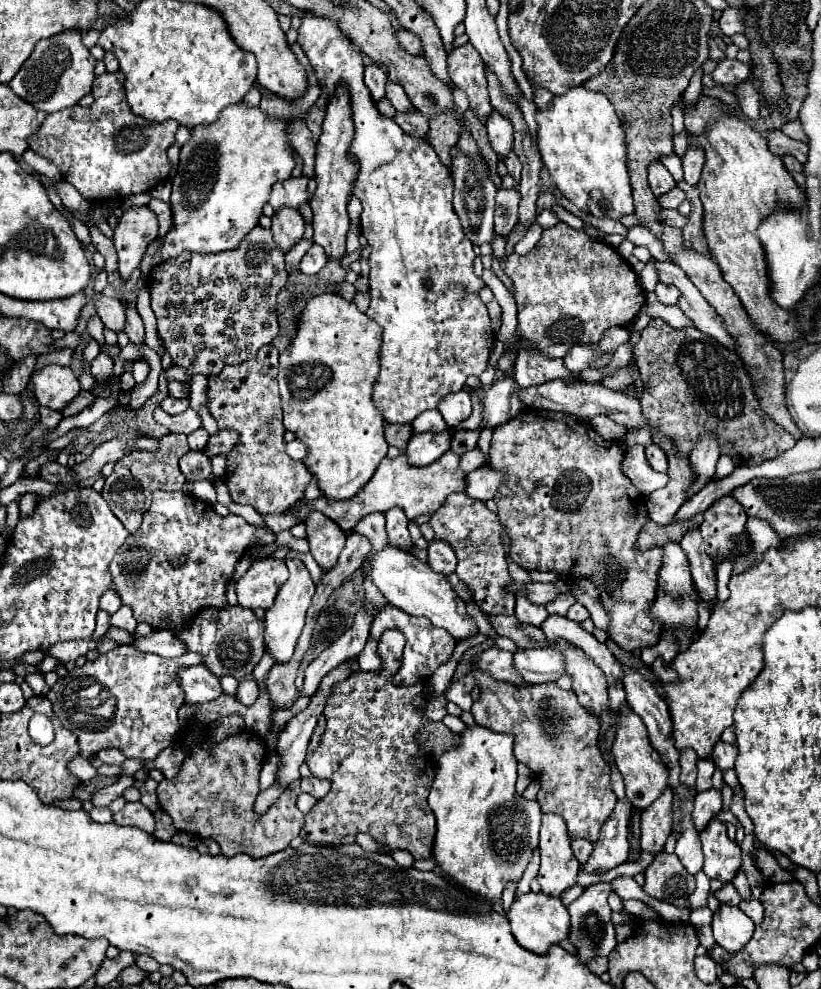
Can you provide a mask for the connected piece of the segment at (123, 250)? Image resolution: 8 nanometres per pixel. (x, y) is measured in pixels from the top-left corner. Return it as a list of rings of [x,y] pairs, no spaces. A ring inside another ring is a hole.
[[[147,206],[129,208],[123,212],[115,226],[115,248],[119,254],[119,274],[127,282],[133,270],[139,268],[139,262],[147,246],[159,236],[159,224],[155,212]]]

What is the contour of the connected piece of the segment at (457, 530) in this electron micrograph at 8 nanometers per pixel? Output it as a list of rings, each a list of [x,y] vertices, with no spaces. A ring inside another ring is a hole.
[[[451,494],[443,508],[439,508],[429,520],[435,540],[447,540],[449,546],[457,554],[457,576],[467,582],[471,592],[475,594],[477,606],[481,606],[487,614],[513,614],[515,594],[507,590],[507,582],[511,582],[511,574],[507,570],[507,558],[501,544],[501,524],[495,512],[491,512],[485,502],[473,500],[467,494]]]

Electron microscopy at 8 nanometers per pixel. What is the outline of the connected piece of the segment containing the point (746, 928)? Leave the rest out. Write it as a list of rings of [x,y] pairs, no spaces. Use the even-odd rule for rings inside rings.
[[[721,904],[719,910],[713,912],[711,928],[719,946],[723,946],[727,952],[739,952],[751,940],[755,924],[737,906]]]

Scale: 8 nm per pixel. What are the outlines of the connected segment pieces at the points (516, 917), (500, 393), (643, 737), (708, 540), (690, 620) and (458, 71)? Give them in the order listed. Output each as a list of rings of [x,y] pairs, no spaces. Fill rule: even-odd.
[[[543,892],[539,894],[525,894],[521,898],[517,898],[513,904],[511,904],[511,910],[507,912],[507,918],[509,918],[509,924],[511,924],[511,932],[515,936],[515,940],[529,952],[535,952],[535,954],[547,954],[551,946],[559,944],[561,940],[567,940],[567,934],[569,934],[569,912],[567,908],[563,906],[563,902],[559,898],[553,898],[553,896],[547,896]]]
[[[501,378],[487,390],[485,398],[481,400],[483,402],[483,424],[487,428],[501,426],[527,408],[523,406],[523,402],[519,402],[519,390],[521,388],[515,386],[513,378]]]
[[[631,712],[631,714],[619,714],[619,724],[617,724],[617,738],[613,744],[613,756],[617,762],[617,768],[625,780],[625,790],[627,798],[635,808],[647,808],[663,794],[663,790],[669,786],[667,782],[667,768],[663,766],[663,760],[659,754],[655,754],[655,748],[651,746],[647,738],[647,730],[643,720]]]
[[[723,496],[715,500],[703,514],[701,534],[705,540],[705,550],[709,556],[717,556],[723,562],[733,554],[739,558],[749,550],[749,538],[745,534],[747,514],[743,506],[733,496]]]
[[[669,542],[665,548],[663,556],[663,566],[659,572],[659,588],[657,588],[657,598],[651,606],[651,614],[663,624],[663,628],[677,628],[681,634],[677,634],[677,640],[681,644],[681,650],[687,650],[691,644],[691,628],[697,624],[697,590],[693,586],[693,578],[689,572],[689,562],[685,554],[681,552],[681,546],[675,542]]]
[[[459,46],[455,48],[449,58],[449,78],[451,82],[465,90],[471,102],[471,110],[483,120],[487,122],[487,116],[491,114],[493,106],[489,102],[489,94],[487,94],[487,80],[485,80],[485,64],[479,58],[479,52],[471,46]]]

